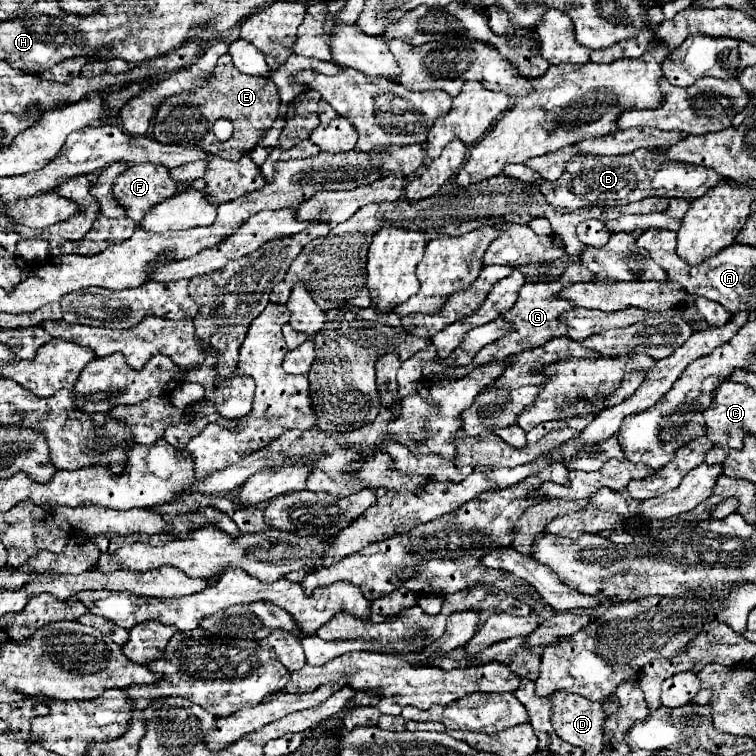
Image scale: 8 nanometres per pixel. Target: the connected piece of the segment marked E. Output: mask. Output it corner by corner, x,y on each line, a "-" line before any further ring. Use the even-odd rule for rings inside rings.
229,53
219,57
214,69
214,81
192,93
168,97
158,107
154,123
154,139
160,143
180,143
180,145
198,145
210,151
218,151
212,125
216,119
226,117
234,123
234,135
226,141
226,159
240,159
250,153
260,143
260,137
272,127
278,117
280,97
270,79
250,77
240,73

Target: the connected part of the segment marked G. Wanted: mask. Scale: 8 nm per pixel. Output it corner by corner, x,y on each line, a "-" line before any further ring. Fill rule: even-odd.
574,263
572,267
568,267
558,281
538,281
538,283
526,283
520,293
518,293
518,301
514,303
512,309
508,309
506,313
502,313
502,319
512,325
512,331
504,337
500,337
498,341
486,345
484,349
480,349
480,353
476,353
476,357
472,359
472,365
468,365
468,369
448,369
446,365
438,363
436,359
428,365
424,365
422,369
422,379
424,381
430,381
434,375
444,375
444,377
464,377
464,373
470,373
472,369
476,369
476,365
486,365
488,361
502,361
502,359
508,359
508,357
514,357
522,351
528,351
528,349
536,349
536,347
542,347
546,341
554,337
561,337
567,335
567,325
560,325
558,323
558,317
562,315
562,311
570,309
572,305
558,299
558,293
570,285
570,283
576,283
576,281
592,281
594,279
594,273
590,273
588,269
584,269
580,263

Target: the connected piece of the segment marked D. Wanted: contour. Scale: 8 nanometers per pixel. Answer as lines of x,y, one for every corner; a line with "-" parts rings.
552,693
552,727
560,739
582,747
584,753
602,751
604,713
600,701
588,701
572,693

